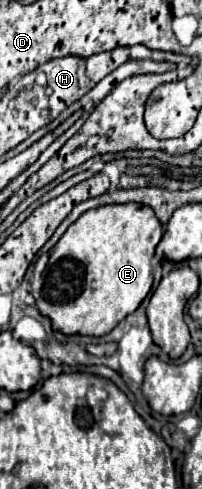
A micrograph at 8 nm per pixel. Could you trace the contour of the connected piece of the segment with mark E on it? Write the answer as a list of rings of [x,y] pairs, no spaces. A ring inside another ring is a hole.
[[[140,203],[104,205],[86,211],[74,221],[60,241],[48,253],[46,271],[32,281],[30,293],[36,299],[38,311],[50,319],[52,329],[64,335],[92,335],[110,333],[128,313],[134,313],[153,285],[151,259],[158,241],[162,239],[162,223],[154,211]]]

